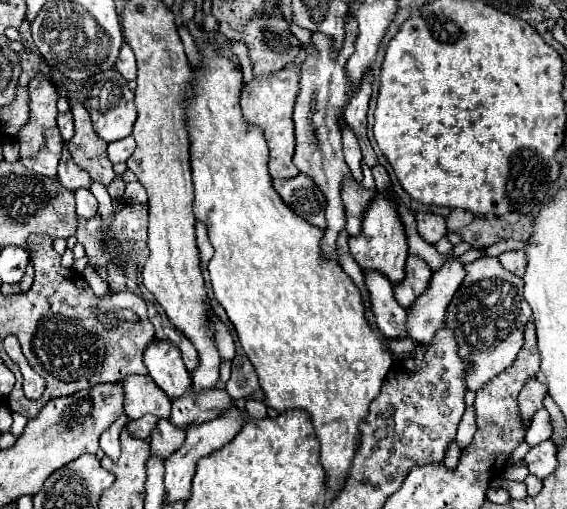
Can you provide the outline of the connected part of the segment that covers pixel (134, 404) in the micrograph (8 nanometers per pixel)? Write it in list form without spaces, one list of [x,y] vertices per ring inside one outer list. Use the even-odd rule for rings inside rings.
[[[131,375],[121,381],[125,389],[125,413],[129,419],[139,419],[143,415],[155,415],[167,419],[171,413],[171,399],[153,383],[153,379]]]

